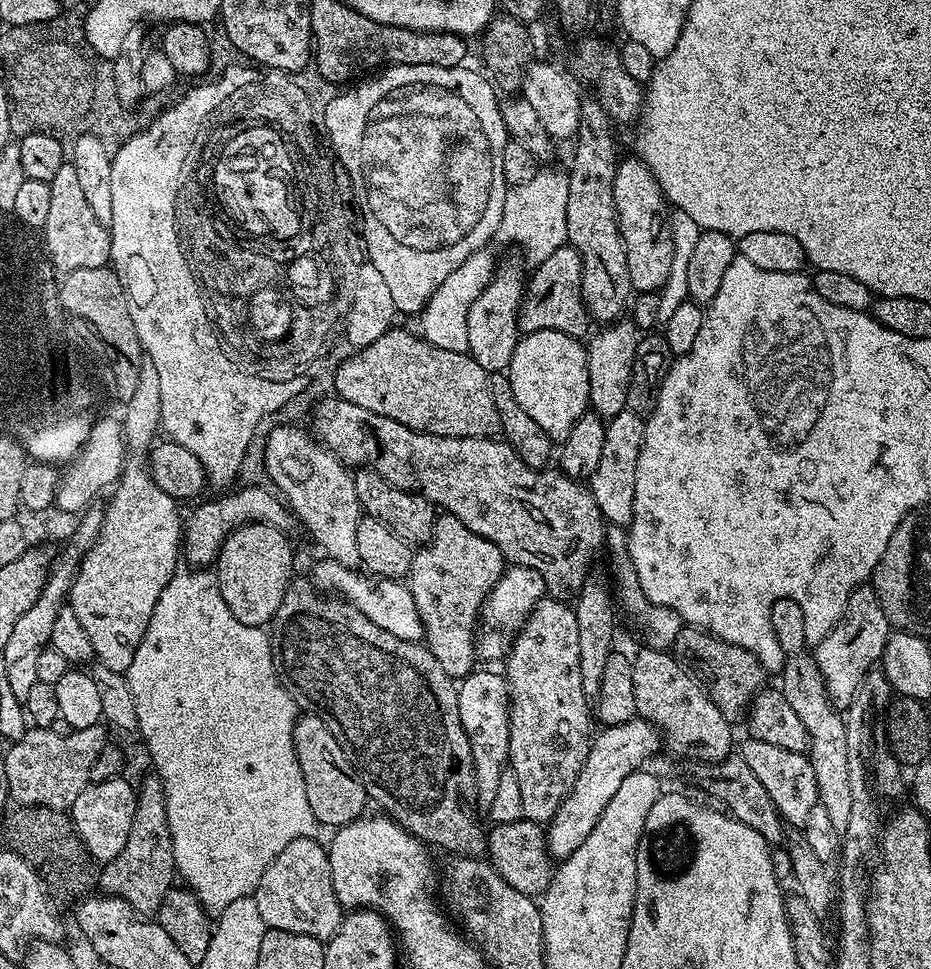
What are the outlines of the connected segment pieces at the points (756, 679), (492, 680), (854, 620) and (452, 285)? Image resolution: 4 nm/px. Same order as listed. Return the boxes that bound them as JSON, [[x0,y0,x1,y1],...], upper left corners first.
[[671,626,766,722],[458,670,510,810],[814,582,890,709],[419,250,498,352]]

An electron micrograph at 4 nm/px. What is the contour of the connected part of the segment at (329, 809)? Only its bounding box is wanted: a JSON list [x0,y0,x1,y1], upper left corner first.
[294,714,369,830]

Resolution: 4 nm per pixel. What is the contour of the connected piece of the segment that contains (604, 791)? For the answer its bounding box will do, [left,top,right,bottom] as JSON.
[546,718,662,861]

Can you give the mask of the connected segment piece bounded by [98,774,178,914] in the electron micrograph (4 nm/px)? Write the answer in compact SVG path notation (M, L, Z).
M149 774L138 784L134 822L130 822L130 838L126 838L122 854L107 861L99 869L98 884L107 895L122 898L138 914L154 914L162 906L162 898L166 898L173 888L177 876L170 826L166 822L164 787L159 776Z

